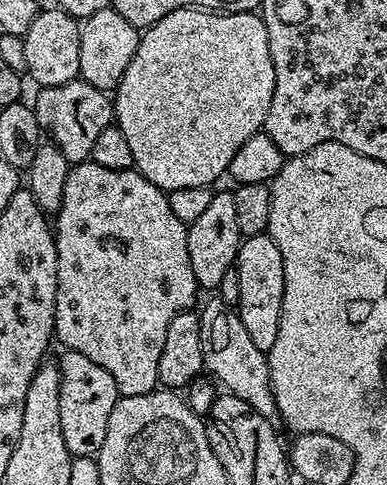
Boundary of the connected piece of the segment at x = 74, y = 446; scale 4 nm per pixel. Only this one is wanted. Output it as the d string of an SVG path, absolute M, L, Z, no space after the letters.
M72 349L62 354L64 357L57 361L61 375L61 435L65 435L65 447L70 451L72 458L92 457L98 454L101 443L105 443L105 430L109 428L109 414L120 399L117 383L113 383L113 375L105 371L105 367L97 367L93 359L88 359Z

